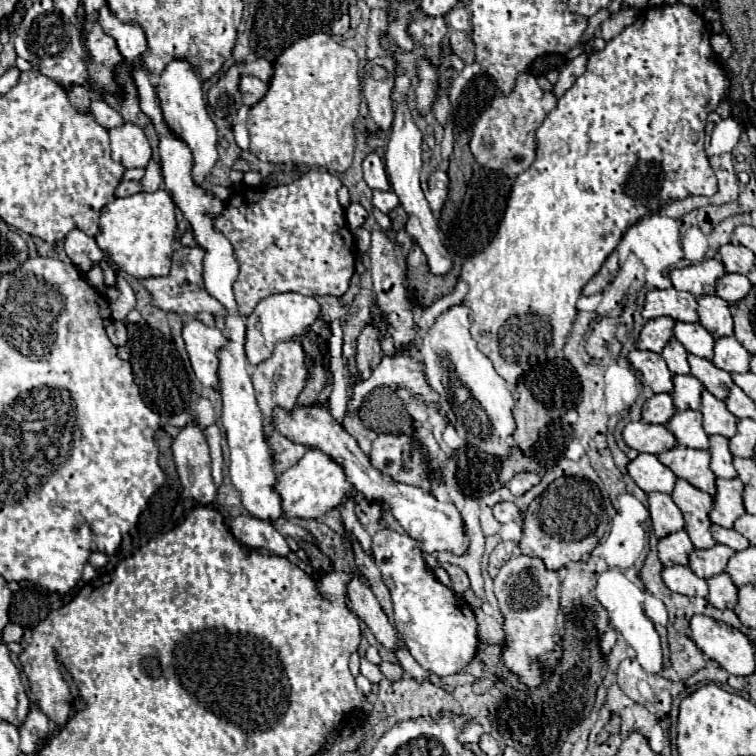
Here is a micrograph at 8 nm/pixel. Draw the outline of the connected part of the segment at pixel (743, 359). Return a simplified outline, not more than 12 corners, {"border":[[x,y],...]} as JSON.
{"border":[[735,336],[715,342],[713,364],[725,372],[747,372],[751,354]]}

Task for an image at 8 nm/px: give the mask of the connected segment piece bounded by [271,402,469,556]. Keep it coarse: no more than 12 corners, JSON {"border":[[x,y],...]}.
{"border":[[327,404],[273,408],[273,428],[317,448],[381,502],[423,552],[467,552],[459,510],[377,470]]}

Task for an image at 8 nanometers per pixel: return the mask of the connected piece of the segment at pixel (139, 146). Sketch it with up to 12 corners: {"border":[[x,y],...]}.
{"border":[[139,126],[111,128],[111,158],[145,168],[151,146]]}

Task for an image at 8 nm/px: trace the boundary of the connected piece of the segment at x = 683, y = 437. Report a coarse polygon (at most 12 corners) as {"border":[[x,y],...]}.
{"border":[[677,412],[667,428],[679,446],[709,450],[703,416]]}

